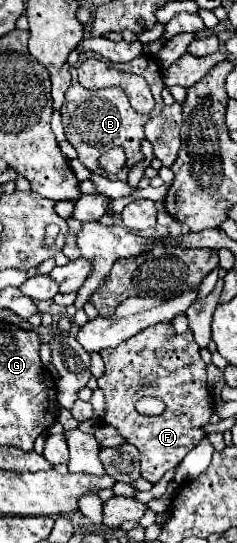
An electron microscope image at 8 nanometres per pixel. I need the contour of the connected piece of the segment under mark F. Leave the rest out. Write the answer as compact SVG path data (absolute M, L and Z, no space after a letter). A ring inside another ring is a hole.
M158 323L136 333L116 349L104 349L100 355L106 363L106 373L98 379L106 397L104 423L116 427L140 451L142 477L158 483L166 471L178 467L186 453L206 437L202 427L210 421L214 409L214 397L206 381L206 363L200 357L192 331L176 333L172 323ZM146 395L166 403L164 415L146 417L136 411L136 401Z

